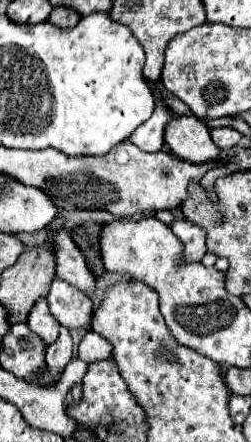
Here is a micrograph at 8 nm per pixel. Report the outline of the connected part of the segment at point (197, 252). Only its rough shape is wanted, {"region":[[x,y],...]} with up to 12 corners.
{"region":[[177,219],[171,229],[185,245],[185,261],[201,261],[207,233]]}

